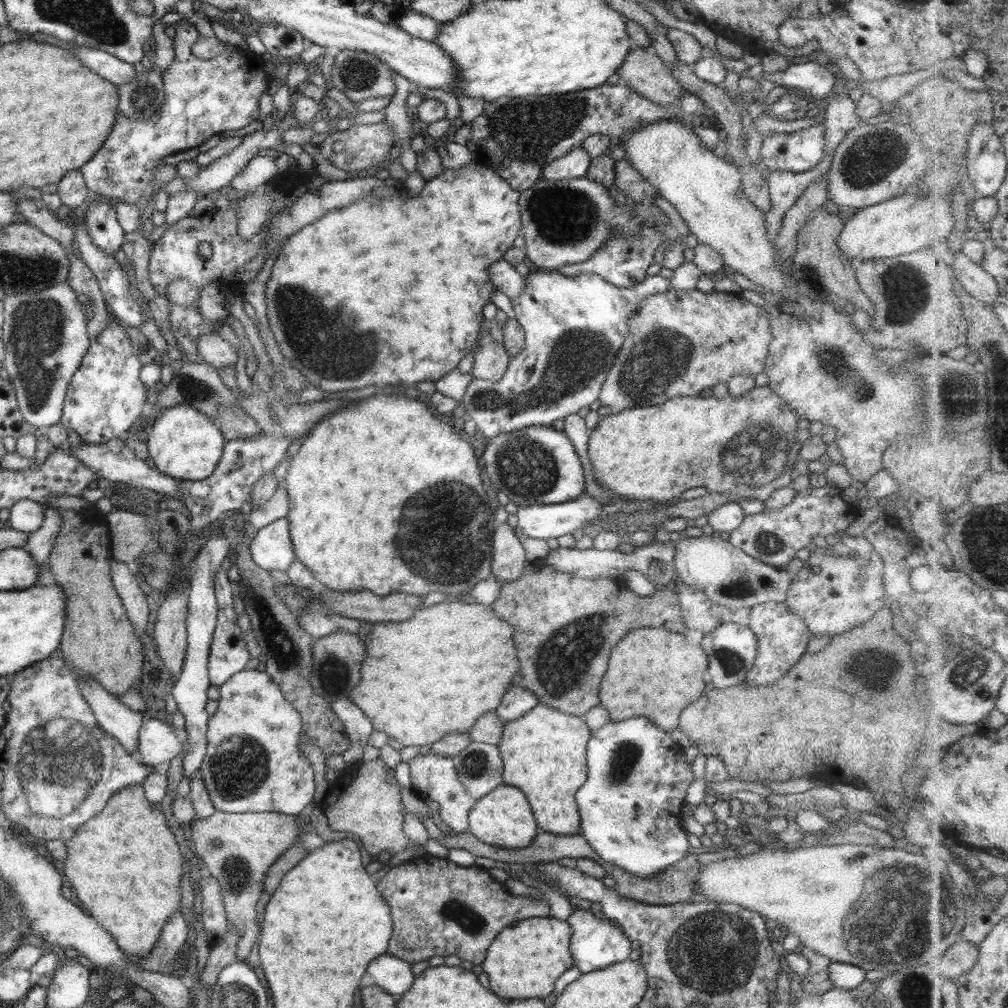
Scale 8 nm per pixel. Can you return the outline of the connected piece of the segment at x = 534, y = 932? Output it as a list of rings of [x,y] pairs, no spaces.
[[[551,916],[525,918],[497,932],[481,962],[481,970],[489,976],[489,990],[505,1000],[542,999],[555,986],[555,981],[573,966],[569,950],[572,930],[567,921]]]

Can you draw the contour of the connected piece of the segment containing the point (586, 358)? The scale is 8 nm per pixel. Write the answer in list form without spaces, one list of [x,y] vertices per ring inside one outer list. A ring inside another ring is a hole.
[[[538,269],[523,271],[523,282],[526,288],[510,302],[515,320],[524,332],[525,349],[511,358],[497,382],[472,378],[459,401],[483,439],[536,425],[551,426],[555,420],[575,414],[579,408],[589,407],[599,396],[605,375],[625,342],[628,317],[645,297],[660,294],[670,286],[669,279],[658,274],[647,275],[632,288],[616,288],[598,278],[597,274],[563,276],[555,270]]]

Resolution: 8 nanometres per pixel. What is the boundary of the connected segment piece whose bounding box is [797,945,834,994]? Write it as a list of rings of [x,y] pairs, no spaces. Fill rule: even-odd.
[[[800,945],[800,953],[807,959],[809,964],[807,973],[798,976],[797,982],[801,984],[801,990],[805,994],[823,994],[823,992],[831,990],[834,986],[827,977],[827,966],[831,964],[831,961],[802,945]]]

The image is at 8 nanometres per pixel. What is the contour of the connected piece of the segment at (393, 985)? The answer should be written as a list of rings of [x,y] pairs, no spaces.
[[[389,954],[371,960],[367,966],[367,974],[373,978],[373,984],[396,999],[407,992],[413,982],[410,964]]]

